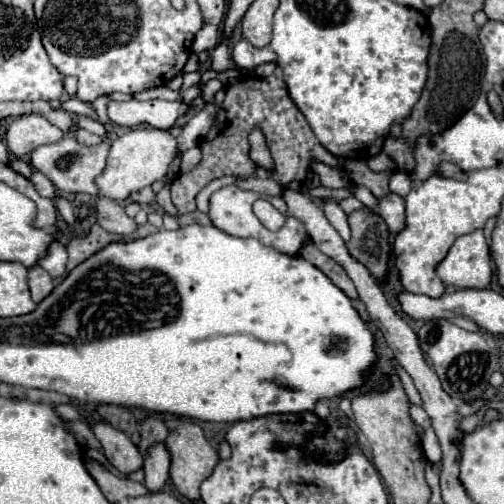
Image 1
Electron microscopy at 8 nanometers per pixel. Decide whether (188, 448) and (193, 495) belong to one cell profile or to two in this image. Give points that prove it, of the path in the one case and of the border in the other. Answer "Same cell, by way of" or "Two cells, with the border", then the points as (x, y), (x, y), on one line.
Same cell, by way of (189, 472)

